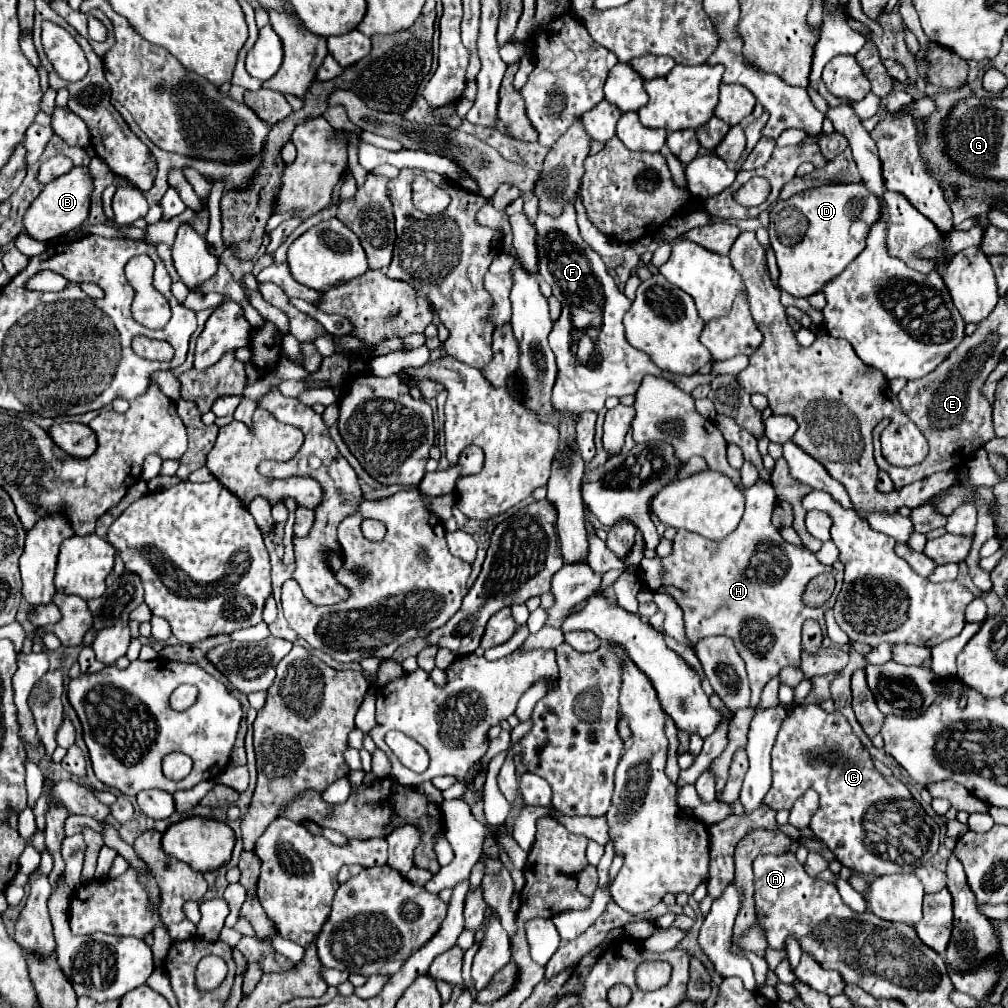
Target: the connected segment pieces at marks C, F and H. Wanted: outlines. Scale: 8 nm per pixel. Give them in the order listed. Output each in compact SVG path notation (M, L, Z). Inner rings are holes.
M799 704L787 710L783 726L773 746L773 784L765 796L765 804L775 810L790 810L805 790L813 788L819 794L819 810L811 818L813 834L827 844L835 858L857 872L881 876L891 872L913 872L917 866L927 864L939 848L939 826L927 816L921 804L911 796L907 786L895 776L885 778L873 766L871 754L859 742L851 724L841 712L825 712L819 704Z
M567 202L563 206L563 212L559 216L551 216L543 210L539 210L539 216L535 220L537 230L537 246L539 246L539 276L551 284L553 296L561 300L563 312L559 320L553 324L553 330L549 334L549 344L557 360L557 380L551 392L551 406L555 410L567 410L567 412L599 412L605 406L605 400L609 396L625 396L635 394L643 376L663 376L677 384L683 392L691 392L693 388L705 384L705 374L693 374L693 376L679 376L665 370L659 370L647 354L641 350L635 350L623 330L623 316L631 306L631 300L617 288L613 276L609 276L605 262L597 252L593 252L585 240L579 234L577 222L575 222L575 208L573 202ZM583 308L589 312L595 312L601 316L601 326L597 330L597 338L593 340L593 350L589 352L587 360L581 360L577 352L573 350L573 310Z
M759 478L751 488L743 488L743 494L745 494L743 518L737 530L731 532L727 538L723 538L723 542L709 542L699 534L679 530L673 540L673 552L667 558L659 556L643 558L637 568L637 576L647 588L651 588L653 592L667 594L679 604L685 618L685 636L689 638L691 646L695 646L695 642L706 636L725 635L735 640L735 646L747 664L747 674L751 682L751 706L757 706L765 684L771 678L777 678L783 666L797 666L801 662L803 622L807 618L813 618L823 624L825 610L834 606L839 590L843 586L843 572L835 572L831 566L821 564L813 552L805 552L803 548L797 548L781 538L781 532L775 530L771 522L777 496L769 482L763 482ZM823 572L831 572L837 580L837 586L823 606L811 608L803 602L803 592L807 590L809 580Z

